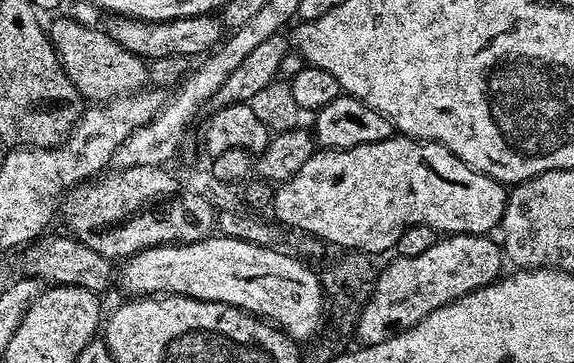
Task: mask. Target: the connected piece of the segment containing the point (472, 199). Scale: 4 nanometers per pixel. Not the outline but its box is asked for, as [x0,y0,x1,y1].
[272,134,507,254]

